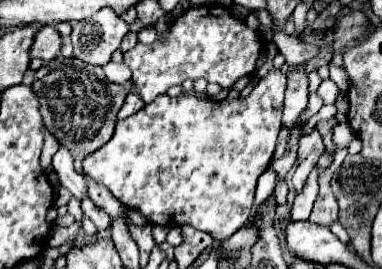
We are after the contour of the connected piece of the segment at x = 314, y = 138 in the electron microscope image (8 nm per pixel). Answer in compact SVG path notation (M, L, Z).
M315 129L311 135L303 135L299 141L299 159L297 159L297 169L293 173L293 187L295 191L303 191L305 181L313 169L313 165L317 163L317 157L321 155L323 149L323 137L321 133Z

